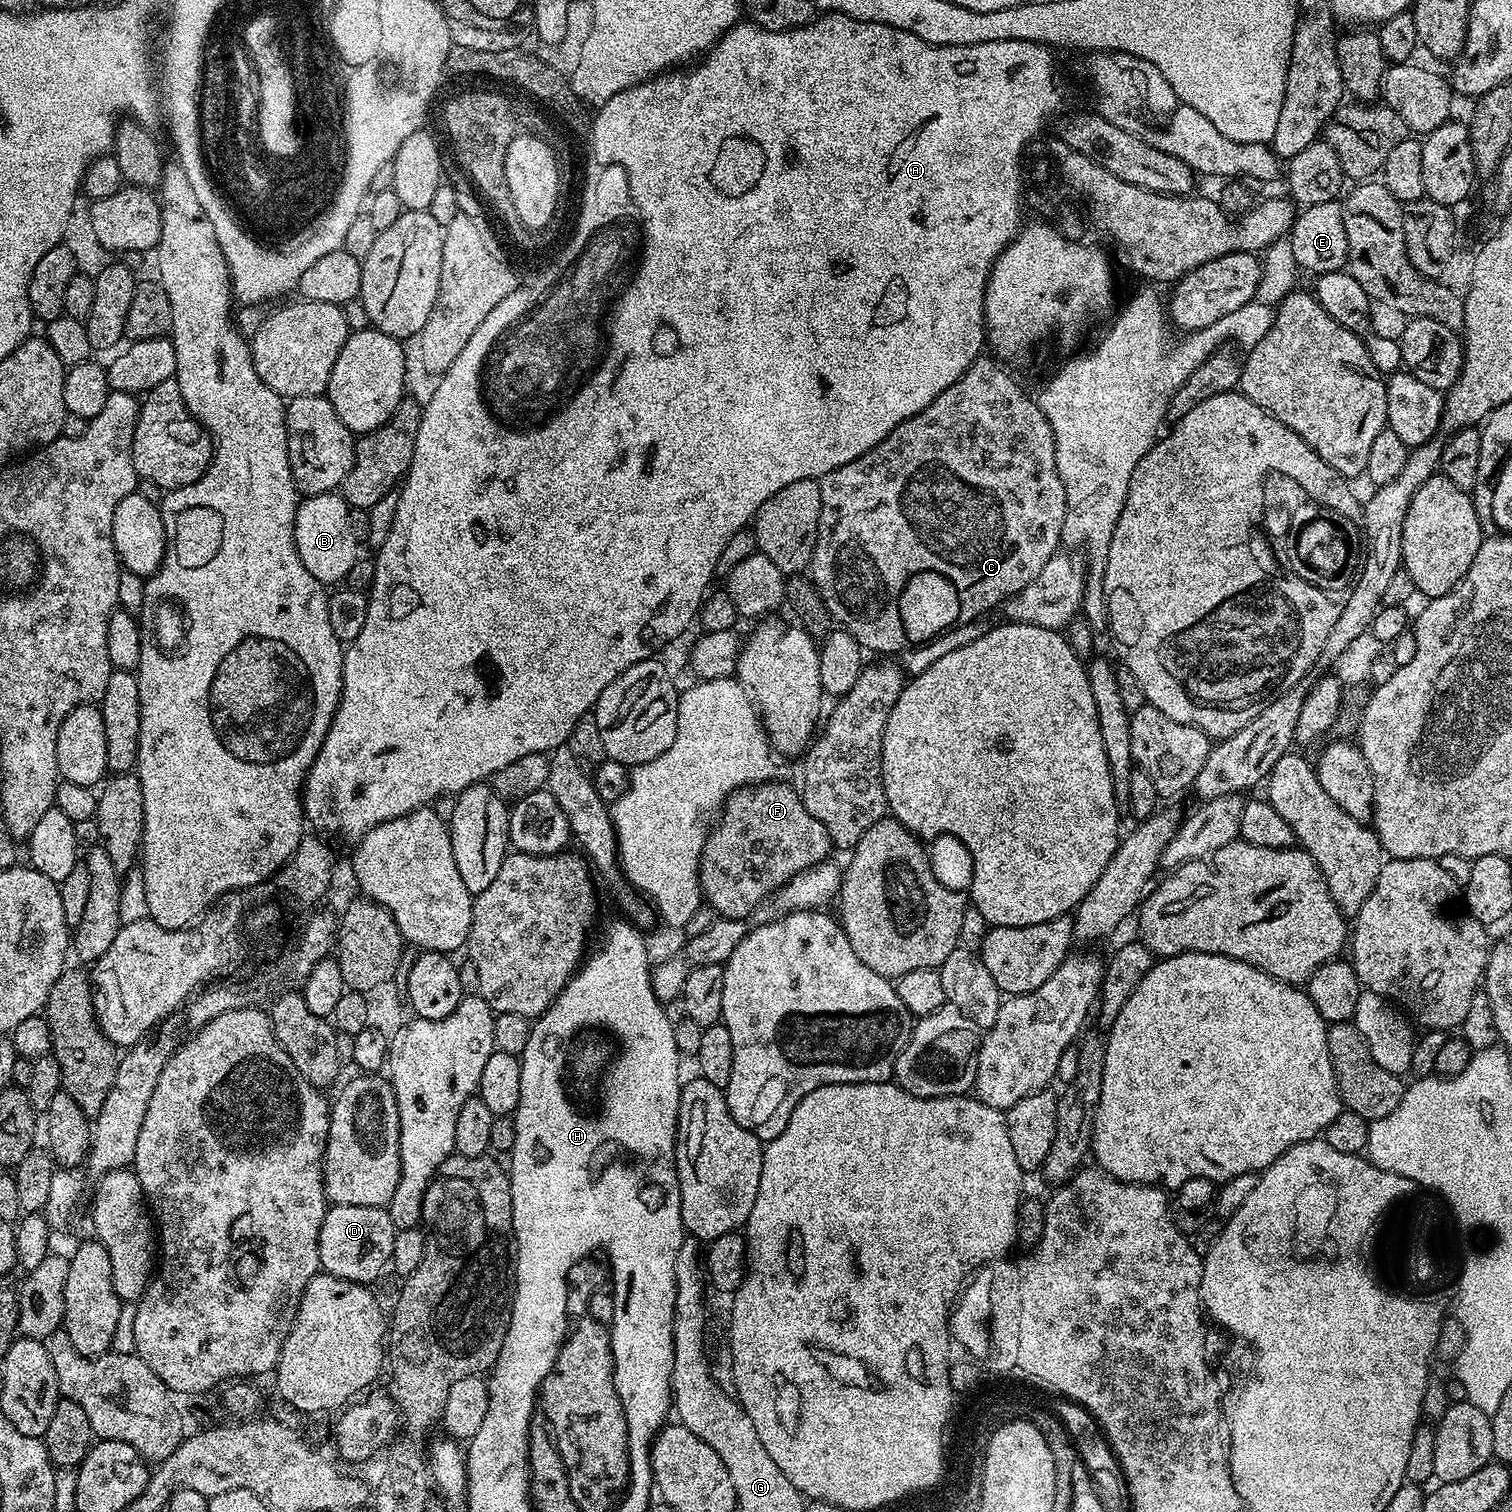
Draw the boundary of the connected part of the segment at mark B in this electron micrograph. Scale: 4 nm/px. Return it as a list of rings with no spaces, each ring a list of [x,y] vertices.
[[[339,491],[323,492],[317,496],[304,496],[297,503],[294,518],[296,549],[302,558],[302,566],[325,586],[339,585],[347,581],[350,568],[358,559],[358,542],[354,530],[350,530],[350,509]]]

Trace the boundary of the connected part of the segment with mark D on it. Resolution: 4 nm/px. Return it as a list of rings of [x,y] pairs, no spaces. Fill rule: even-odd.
[[[331,1205],[319,1232],[319,1260],[323,1271],[355,1284],[375,1285],[375,1280],[392,1263],[394,1238],[398,1229],[387,1207]]]

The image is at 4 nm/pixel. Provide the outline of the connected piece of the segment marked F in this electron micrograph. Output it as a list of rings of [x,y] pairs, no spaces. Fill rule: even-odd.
[[[776,783],[754,784],[731,792],[718,813],[720,821],[707,829],[700,855],[700,894],[717,917],[747,921],[772,893],[807,868],[825,863],[829,859],[828,852],[833,851],[826,826],[806,810],[803,795],[788,784]]]

